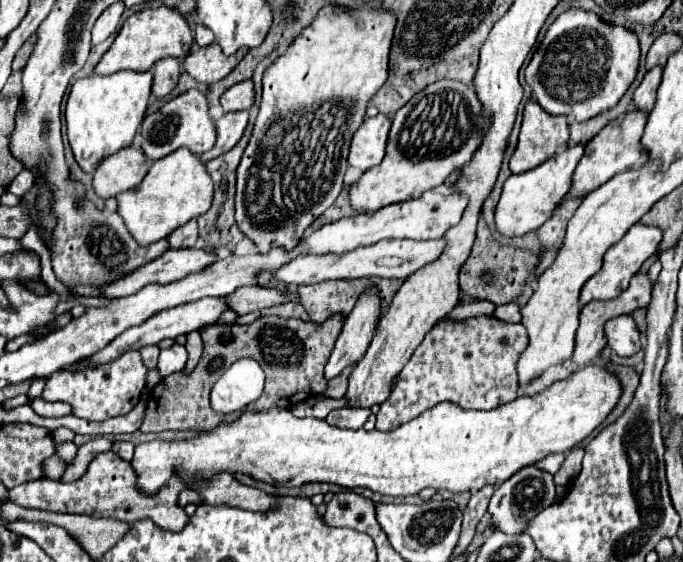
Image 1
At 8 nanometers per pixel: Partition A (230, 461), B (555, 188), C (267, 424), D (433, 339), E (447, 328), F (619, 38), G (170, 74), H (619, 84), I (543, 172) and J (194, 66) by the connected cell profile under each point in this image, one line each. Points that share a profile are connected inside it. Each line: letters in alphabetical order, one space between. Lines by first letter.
A C
B I
D E
F H
G
J

